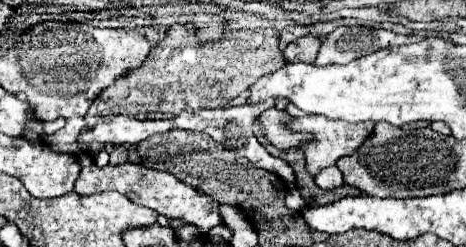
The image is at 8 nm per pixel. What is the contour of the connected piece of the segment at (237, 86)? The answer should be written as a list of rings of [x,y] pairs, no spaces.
[[[177,23],[167,29],[165,37],[151,49],[149,57],[127,75],[121,75],[103,89],[103,93],[91,103],[85,125],[93,127],[99,115],[137,115],[137,113],[171,113],[177,115],[183,109],[219,107],[239,97],[255,79],[265,73],[273,73],[285,65],[283,51],[279,47],[279,33],[275,29],[257,31],[231,31],[217,35],[215,39],[199,39],[199,31],[193,23]]]

